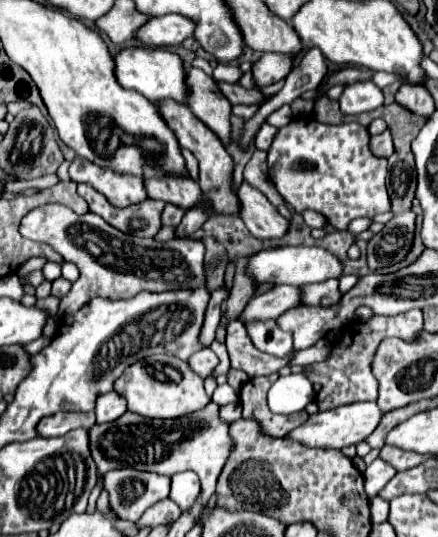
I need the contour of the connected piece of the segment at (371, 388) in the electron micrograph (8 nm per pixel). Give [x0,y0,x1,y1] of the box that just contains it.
[306,310,422,410]

